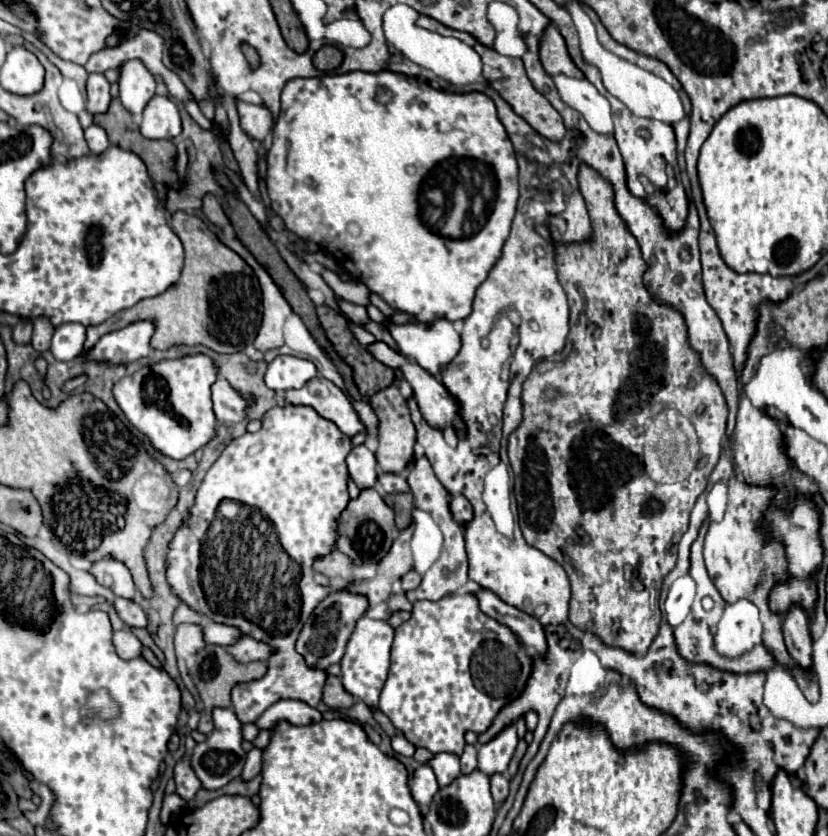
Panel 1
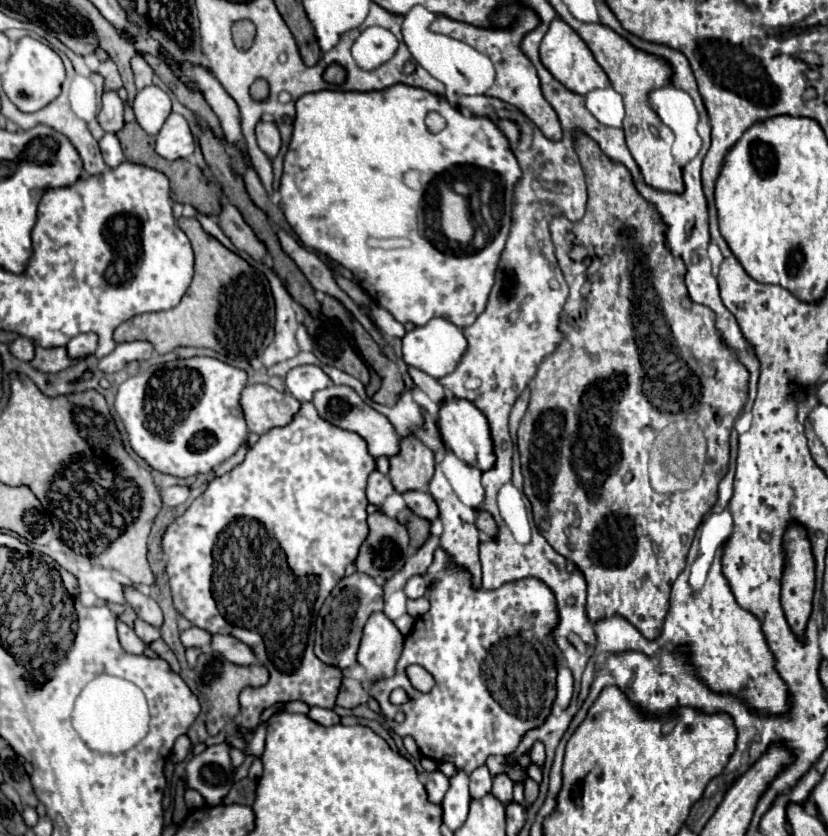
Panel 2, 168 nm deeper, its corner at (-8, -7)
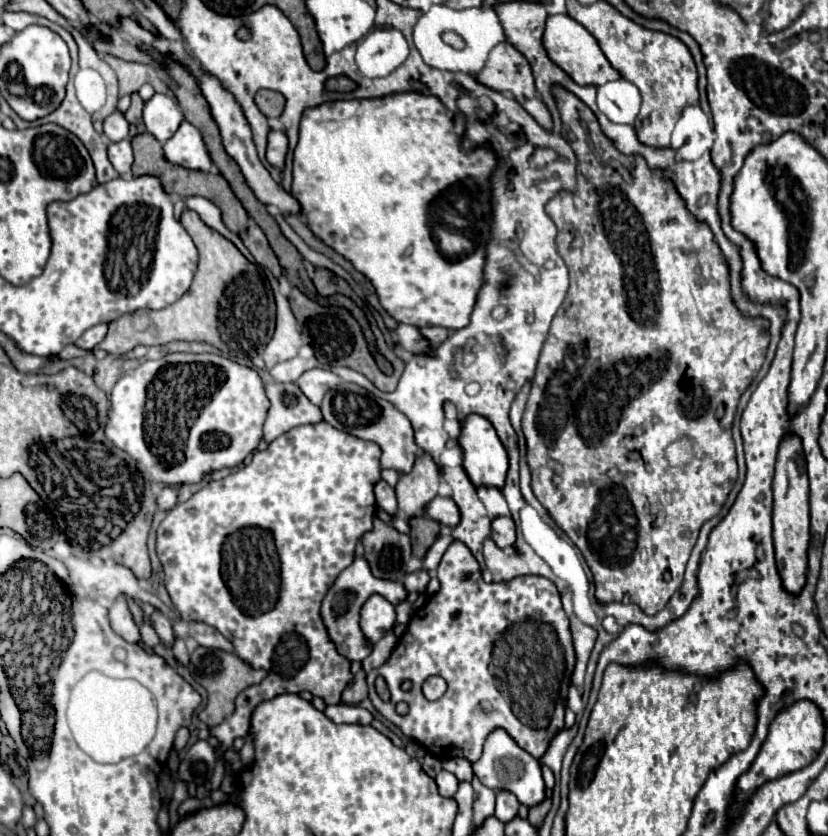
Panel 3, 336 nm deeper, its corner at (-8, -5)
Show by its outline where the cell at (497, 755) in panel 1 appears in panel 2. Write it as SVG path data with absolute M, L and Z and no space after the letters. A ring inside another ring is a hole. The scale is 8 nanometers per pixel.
M500 774L494 778L494 786L492 786L492 794L504 804L512 804L512 780L506 776L506 774Z

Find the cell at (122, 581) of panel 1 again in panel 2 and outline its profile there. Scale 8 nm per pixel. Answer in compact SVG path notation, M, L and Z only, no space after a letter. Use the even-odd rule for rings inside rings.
M128 586L126 588L126 600L136 610L136 614L138 614L140 620L144 620L144 622L160 628L160 624L164 622L162 610L160 610L160 606L150 596L142 594L136 586Z

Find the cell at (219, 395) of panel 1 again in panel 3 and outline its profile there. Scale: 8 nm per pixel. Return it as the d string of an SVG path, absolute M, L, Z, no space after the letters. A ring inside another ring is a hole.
M266 384L266 396L270 400L268 416L264 420L264 440L272 442L280 434L300 424L316 424L322 420L320 408L314 406L296 384Z

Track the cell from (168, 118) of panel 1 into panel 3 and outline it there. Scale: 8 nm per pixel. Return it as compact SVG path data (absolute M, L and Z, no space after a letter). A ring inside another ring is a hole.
M182 120L174 136L164 142L164 156L172 164L178 164L190 170L206 172L212 166L212 160L208 156L208 150L202 142L200 132L186 120Z

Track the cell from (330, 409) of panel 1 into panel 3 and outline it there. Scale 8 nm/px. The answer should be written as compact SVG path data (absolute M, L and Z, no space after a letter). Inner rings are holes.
M342 382L334 390L326 392L326 396L320 404L320 410L322 410L322 418L328 424L332 424L334 428L338 428L346 434L352 434L356 438L376 442L382 450L382 456L380 456L382 468L394 468L400 474L408 472L412 468L416 452L418 452L414 434L412 434L412 426L410 426L408 418L402 412L398 412L388 400L376 398L374 394L370 394L368 390L364 390L358 384Z

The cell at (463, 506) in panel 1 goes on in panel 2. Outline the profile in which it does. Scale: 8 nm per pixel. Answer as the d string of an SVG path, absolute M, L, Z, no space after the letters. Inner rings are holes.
M480 510L480 512L478 512L478 520L476 520L476 524L478 524L478 530L480 530L482 534L490 536L490 538L494 538L496 532L498 532L498 526L496 526L492 514L486 512L486 510Z

